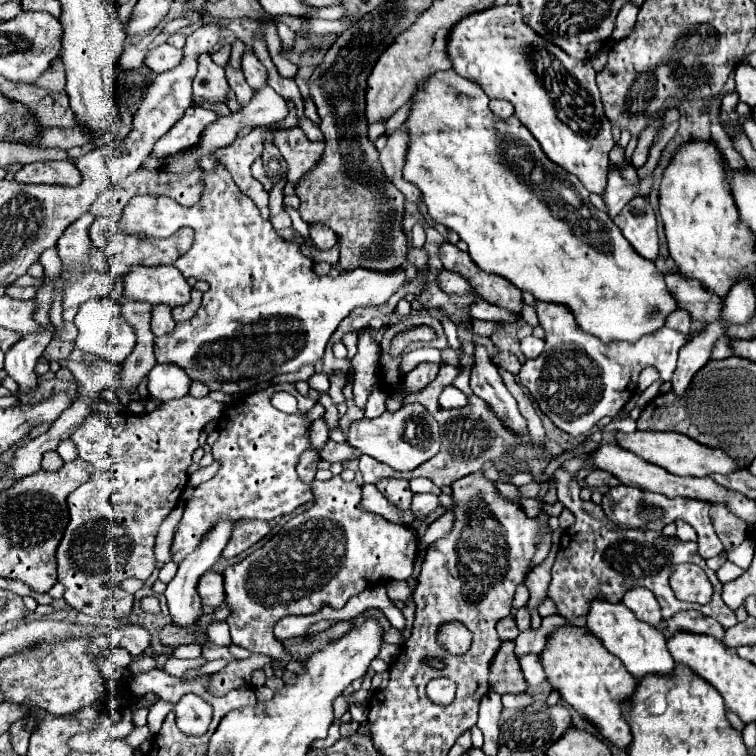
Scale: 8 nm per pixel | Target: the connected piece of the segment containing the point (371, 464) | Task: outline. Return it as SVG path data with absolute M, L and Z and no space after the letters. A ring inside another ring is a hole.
M362 456L360 458L360 472L366 484L376 484L382 478L394 478L392 468L386 468L386 464L380 464L376 460L372 460L370 456Z

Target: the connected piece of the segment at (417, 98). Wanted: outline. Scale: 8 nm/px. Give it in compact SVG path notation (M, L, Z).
M456 70L432 74L416 90L416 94L412 96L412 102L414 104L412 104L412 110L410 110L408 120L406 120L406 124L410 128L410 148L408 148L408 156L406 156L404 178L408 182L416 184L420 188L420 192L424 194L424 202L426 202L426 208L428 208L428 214L432 216L432 220L436 220L442 226L458 232L458 236L468 244L468 254L472 256L472 260L478 264L480 270L506 278L518 290L530 292L538 302L550 302L550 304L566 306L572 312L578 328L582 328L584 332L604 340L604 344L608 344L608 342L638 342L642 336L654 334L660 328L664 328L666 318L678 308L674 296L668 292L668 288L664 284L664 276L656 270L654 262L644 260L640 254L636 254L636 250L628 244L628 240L624 238L620 228L612 222L612 218L606 212L600 212L590 202L590 192L580 184L580 180L576 180L576 176L564 172L560 166L552 164L548 160L548 156L544 156L536 138L528 132L528 128L516 116L510 116L506 120L494 116L488 108L488 96L480 90L480 86L472 84L470 80L464 80L462 76L456 74Z

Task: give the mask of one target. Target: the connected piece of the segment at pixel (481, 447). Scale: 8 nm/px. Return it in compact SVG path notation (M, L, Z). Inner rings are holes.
M444 366L440 370L440 374L436 376L436 380L432 384L428 384L428 388L424 388L418 394L410 394L404 398L404 402L420 402L428 408L428 412L440 422L440 430L444 432L442 436L442 448L438 452L438 456L434 456L432 460L424 462L422 468L416 468L412 472L402 474L402 478L412 480L418 476L426 476L430 478L436 486L450 486L452 482L456 482L458 478L464 478L472 472L478 472L482 468L484 462L488 460L498 460L500 456L508 456L510 452L514 452L520 446L520 440L516 440L516 436L508 434L508 430L504 428L504 424L500 424L500 420L496 420L496 416L492 416L490 408L478 398L478 396L470 396L468 398L468 406L464 406L464 410L442 410L438 406L438 396L440 392L456 378L456 366Z

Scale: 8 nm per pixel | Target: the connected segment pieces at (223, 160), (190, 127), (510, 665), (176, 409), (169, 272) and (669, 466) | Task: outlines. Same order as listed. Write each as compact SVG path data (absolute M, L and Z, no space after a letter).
M292 104L292 116L288 116L288 120L284 120L284 124L274 124L272 128L254 128L248 136L236 138L232 144L228 144L228 148L220 148L220 150L216 150L212 154L212 158L216 162L220 162L222 166L226 166L226 170L230 172L230 176L236 182L236 186L240 188L240 192L246 194L246 196L250 196L254 200L254 204L260 208L260 216L264 220L270 218L268 194L264 192L262 184L252 176L250 166L254 164L256 158L262 156L264 130L294 128L296 124L298 124L298 120L296 120L296 106Z
M192 106L188 108L186 116L180 118L156 144L150 156L154 158L166 158L174 156L178 152L186 152L194 146L198 146L202 132L206 130L208 124L216 122L218 114L214 110L202 108L202 106Z
M502 642L496 660L492 660L490 688L498 694L522 694L526 692L526 680L522 676L518 658L514 654L514 642Z
M184 396L180 400L172 400L172 402L162 402L162 406L158 406L154 412L146 412L142 416L134 416L134 414L90 414L84 418L84 422L72 432L72 442L76 444L78 448L78 456L86 462L90 462L94 466L94 474L92 474L92 480L88 480L88 484L80 486L78 490L74 490L70 496L68 496L68 510L70 510L70 522L64 530L64 538L60 540L60 546L58 546L58 552L56 552L56 564L58 564L58 582L64 584L64 600L70 608L82 612L82 614L88 614L88 616L94 616L94 618L126 618L130 616L132 612L132 606L134 606L134 596L124 592L120 588L120 582L124 578L140 578L140 580L148 580L150 574L154 572L154 564L156 564L156 556L154 556L154 542L156 542L156 534L158 534L158 528L162 524L162 520L174 510L174 506L178 504L186 484L188 484L188 474L186 474L186 468L192 464L192 452L198 448L198 436L200 436L200 430L204 424L208 424L210 420L218 418L222 412L222 404L216 402L216 400L210 400L208 396L204 398L192 398L192 396Z
M176 266L132 268L132 272L124 276L124 296L132 296L132 300L144 300L154 306L184 306L190 302L190 292L190 284Z
M616 432L616 444L624 450L634 452L642 460L648 460L650 464L656 464L676 476L710 476L714 472L728 474L736 472L736 464L732 464L732 458L726 456L726 452L720 452L716 448L704 448L702 444L696 444L696 440L680 434L680 432Z

